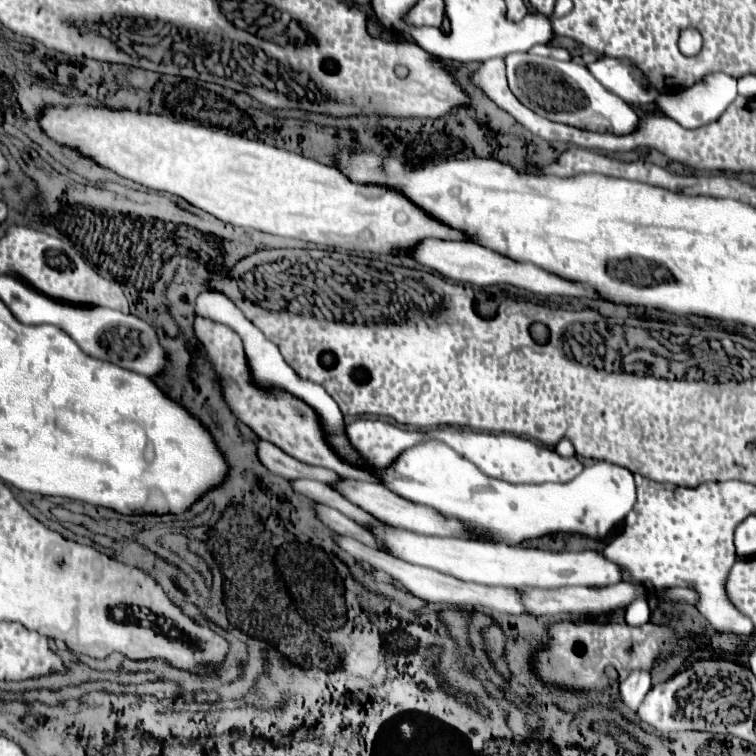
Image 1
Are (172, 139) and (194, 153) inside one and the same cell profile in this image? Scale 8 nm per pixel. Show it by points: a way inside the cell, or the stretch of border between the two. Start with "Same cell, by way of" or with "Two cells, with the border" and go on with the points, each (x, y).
Same cell, by way of (183, 144)

